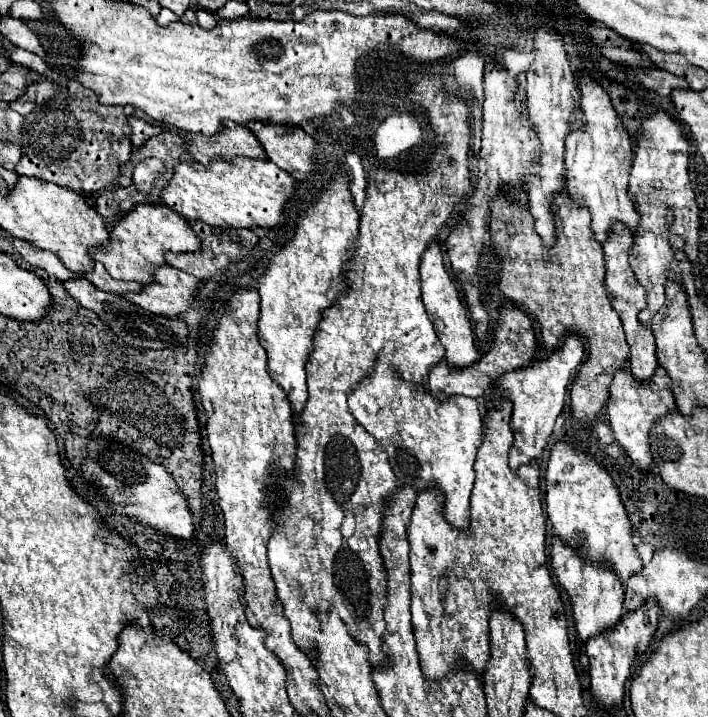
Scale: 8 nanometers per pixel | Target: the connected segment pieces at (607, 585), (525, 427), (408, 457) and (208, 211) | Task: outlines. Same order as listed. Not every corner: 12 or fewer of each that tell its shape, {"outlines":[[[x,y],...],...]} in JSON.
{"outlines":[[[552,538],[552,568],[582,640],[624,614],[624,584]],[[568,334],[500,378],[512,400],[510,468],[538,460],[584,358]],[[392,346],[348,392],[402,484],[438,484],[466,530],[476,398],[404,382]],[[174,162],[162,200],[190,222],[270,228],[294,194],[274,162]]]}

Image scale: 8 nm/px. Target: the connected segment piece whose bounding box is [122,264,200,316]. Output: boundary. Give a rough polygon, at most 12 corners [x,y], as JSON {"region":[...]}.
{"region":[[168,264],[128,302],[178,316],[192,306],[200,280]]}

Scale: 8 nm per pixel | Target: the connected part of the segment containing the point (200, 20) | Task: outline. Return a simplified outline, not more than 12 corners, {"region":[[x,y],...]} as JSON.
{"region":[[198,8],[197,23],[210,30],[218,24],[215,12]]}

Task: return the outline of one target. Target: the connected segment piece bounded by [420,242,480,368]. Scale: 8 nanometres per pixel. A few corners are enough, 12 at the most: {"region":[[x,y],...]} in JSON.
{"region":[[440,244],[422,254],[422,302],[452,366],[480,354]]}

